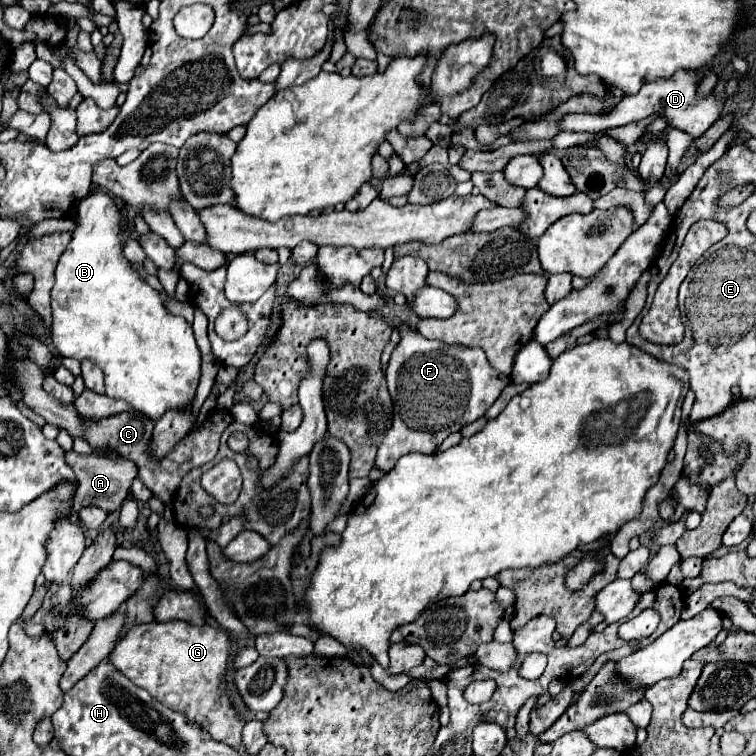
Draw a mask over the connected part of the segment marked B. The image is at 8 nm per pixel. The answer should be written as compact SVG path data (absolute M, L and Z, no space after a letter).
M91 191L87 199L77 203L75 225L73 239L59 259L55 287L51 291L51 339L57 353L61 357L93 361L105 375L107 397L127 401L133 409L143 411L143 415L153 421L157 421L167 409L181 409L189 405L195 397L201 375L201 351L195 343L191 325L183 317L167 313L159 293L147 285L145 277L139 275L123 255L125 233L119 207L105 191Z

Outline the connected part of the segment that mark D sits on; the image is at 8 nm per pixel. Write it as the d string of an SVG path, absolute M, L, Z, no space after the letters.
M677 71L671 79L655 79L655 81L645 83L637 95L623 97L623 101L611 113L605 113L605 115L567 115L561 123L561 127L565 131L607 131L611 127L627 125L633 121L643 121L649 115L659 115L669 123L669 127L675 127L691 137L701 137L721 117L725 99L721 95L717 95L715 91L711 91L705 97L697 97L699 81L701 81L699 71Z

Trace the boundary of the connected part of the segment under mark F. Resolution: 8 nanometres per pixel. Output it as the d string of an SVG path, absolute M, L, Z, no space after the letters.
M407 325L399 333L401 343L393 351L387 367L387 385L393 397L393 425L379 445L375 461L385 473L395 467L399 457L413 451L433 453L447 435L483 417L509 383L507 377L489 365L485 351L479 347L429 341Z

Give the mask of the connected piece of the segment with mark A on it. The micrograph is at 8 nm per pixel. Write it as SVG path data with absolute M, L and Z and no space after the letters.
M75 451L67 453L67 463L71 463L71 467L75 467L75 475L79 479L79 487L73 499L73 513L71 522L74 525L81 526L78 518L78 512L82 507L90 505L105 509L107 513L113 513L117 509L121 509L123 501L129 495L129 487L133 483L133 479L137 477L137 465L129 459L109 459L109 457L99 457L99 455L79 455Z

